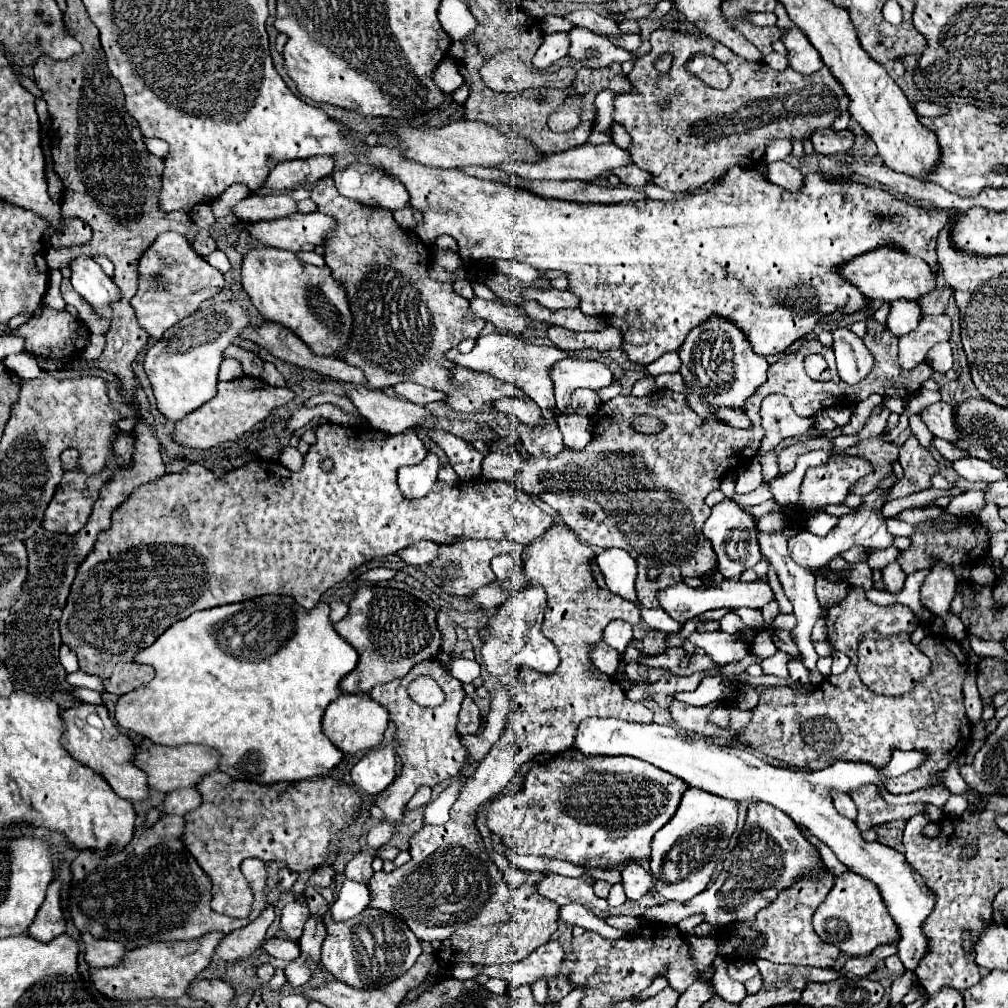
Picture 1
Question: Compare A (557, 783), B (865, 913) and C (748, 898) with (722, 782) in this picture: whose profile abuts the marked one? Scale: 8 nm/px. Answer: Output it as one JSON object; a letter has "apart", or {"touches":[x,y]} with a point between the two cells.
{"A":{"touches":[637,759]},"B":{"touches":[881,897]},"C":{"touches":[777,809]}}

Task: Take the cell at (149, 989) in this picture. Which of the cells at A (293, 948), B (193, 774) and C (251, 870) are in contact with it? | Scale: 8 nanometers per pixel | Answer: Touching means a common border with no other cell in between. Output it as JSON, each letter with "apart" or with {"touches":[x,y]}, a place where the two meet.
{"A":"apart","B":"apart","C":{"touches":[178,940]}}

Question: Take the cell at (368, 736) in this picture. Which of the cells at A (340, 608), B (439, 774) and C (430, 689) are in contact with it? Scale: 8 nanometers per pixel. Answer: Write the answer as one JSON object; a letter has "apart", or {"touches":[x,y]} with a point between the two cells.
{"A":"apart","B":{"touches":[381,705]},"C":"apart"}

